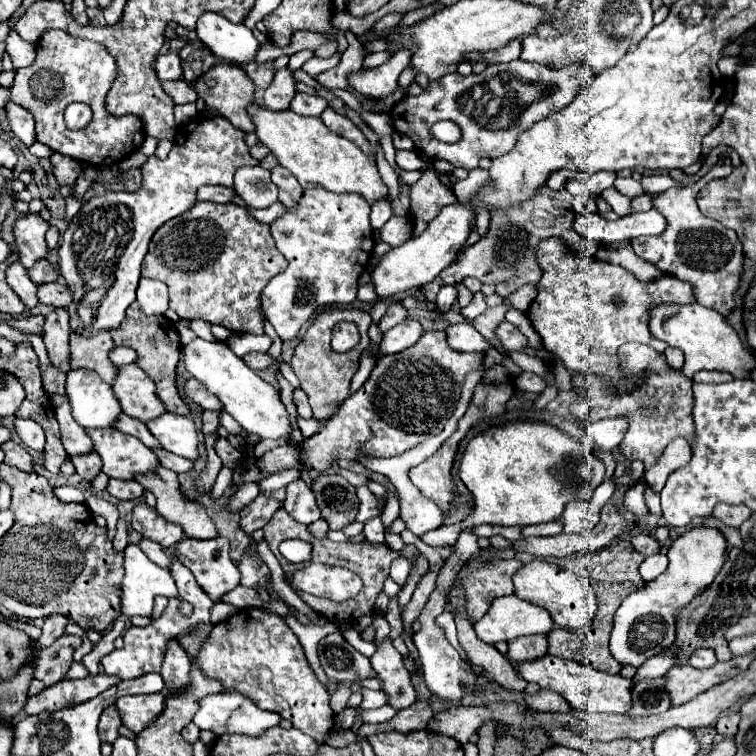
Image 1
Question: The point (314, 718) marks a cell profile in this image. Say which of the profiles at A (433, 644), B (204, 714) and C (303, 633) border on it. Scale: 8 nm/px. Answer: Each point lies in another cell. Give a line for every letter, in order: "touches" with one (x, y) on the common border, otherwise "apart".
A: apart
B: touches (254, 701)
C: touches (303, 652)

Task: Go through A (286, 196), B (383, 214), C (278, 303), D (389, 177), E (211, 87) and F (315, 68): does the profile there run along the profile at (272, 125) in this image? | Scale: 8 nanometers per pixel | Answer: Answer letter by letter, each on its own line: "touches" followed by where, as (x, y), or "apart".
A: touches (292, 175)
B: touches (379, 201)
C: touches (340, 193)
D: touches (381, 177)
E: touches (251, 116)
F: apart

